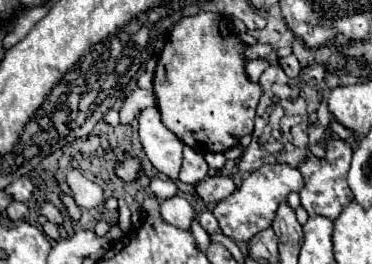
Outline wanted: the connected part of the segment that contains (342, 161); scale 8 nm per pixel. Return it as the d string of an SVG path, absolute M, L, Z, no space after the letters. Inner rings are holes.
M330 139L326 143L326 157L318 159L314 155L310 155L298 169L306 181L304 189L300 191L300 203L302 207L308 211L310 217L314 215L324 215L328 219L336 219L344 205L350 205L354 201L354 195L346 183L346 175L350 169L350 159L352 159L352 147L350 143L342 141L342 139Z

